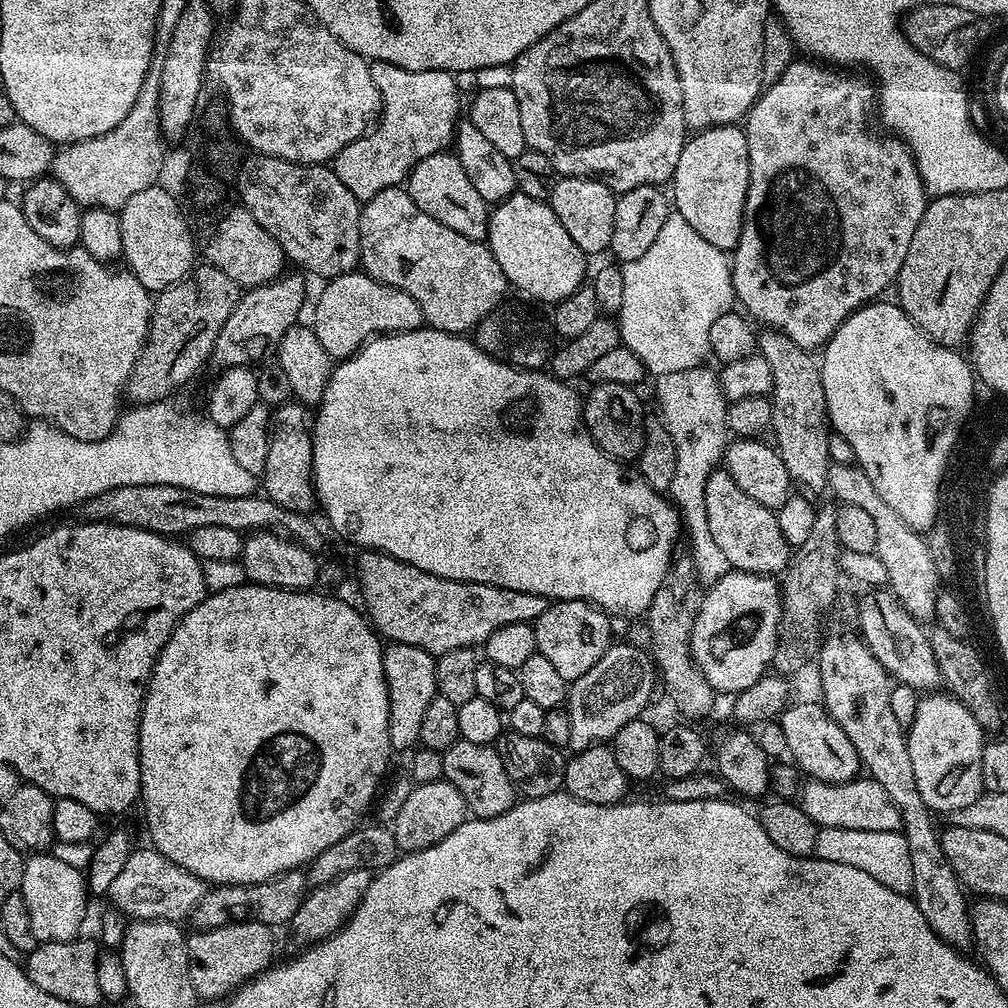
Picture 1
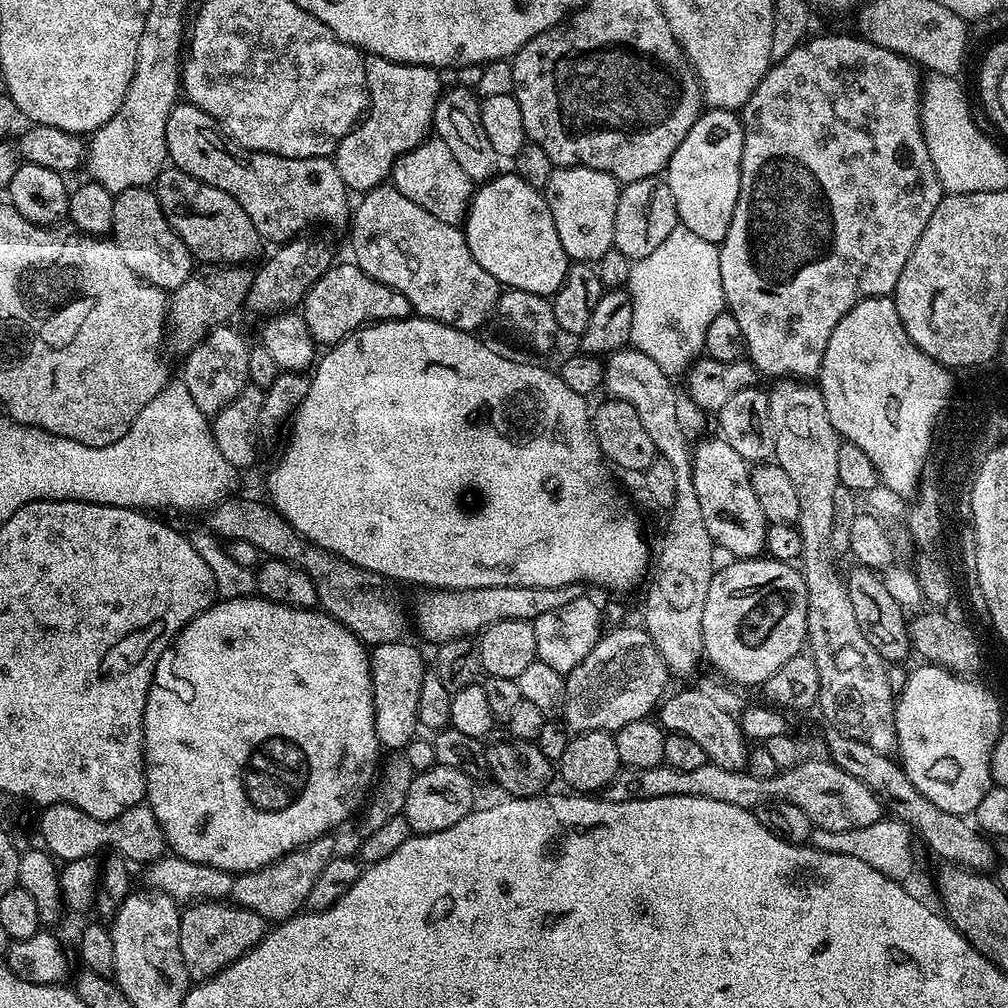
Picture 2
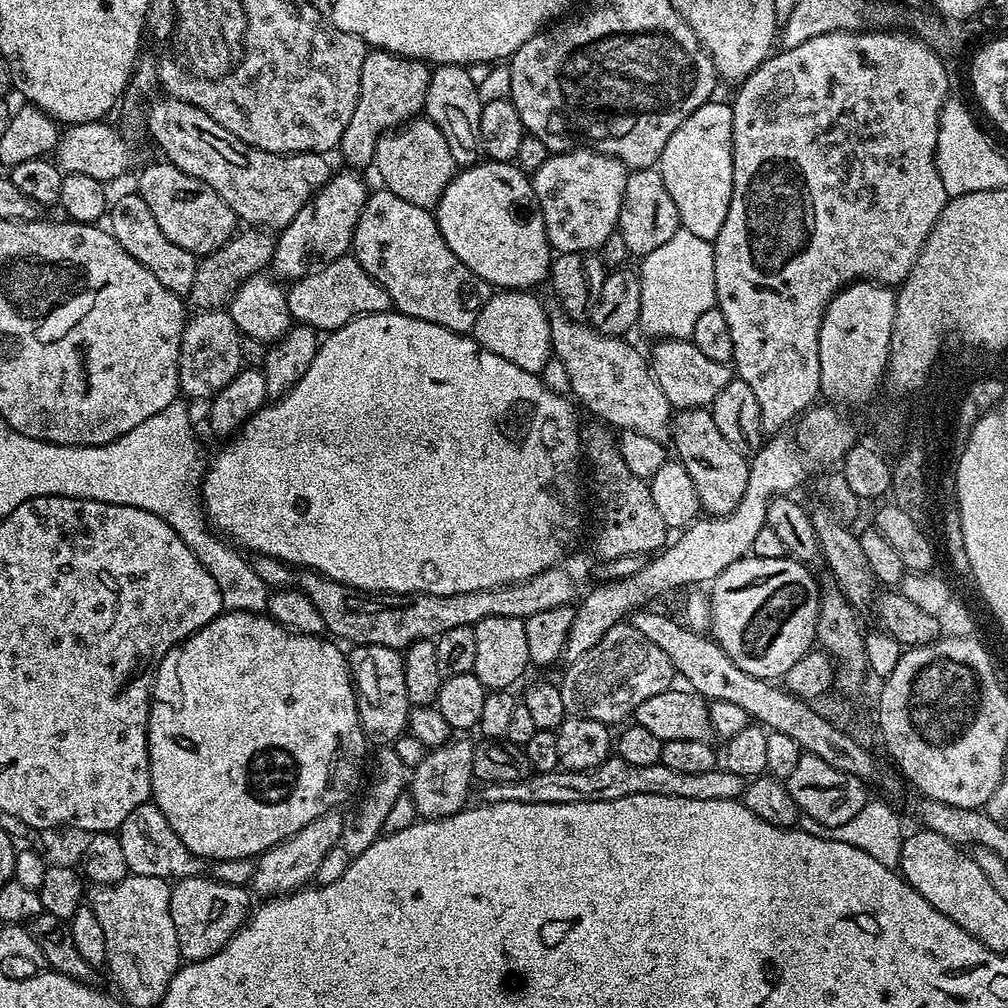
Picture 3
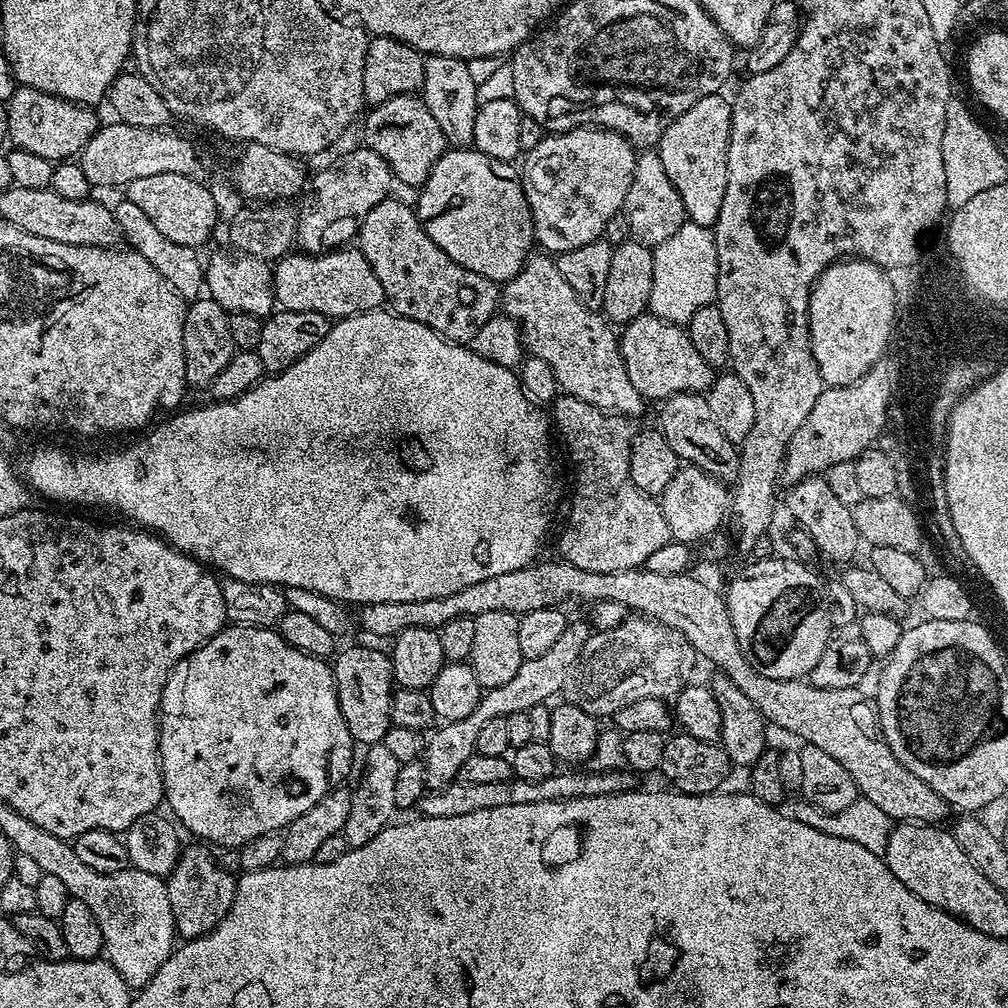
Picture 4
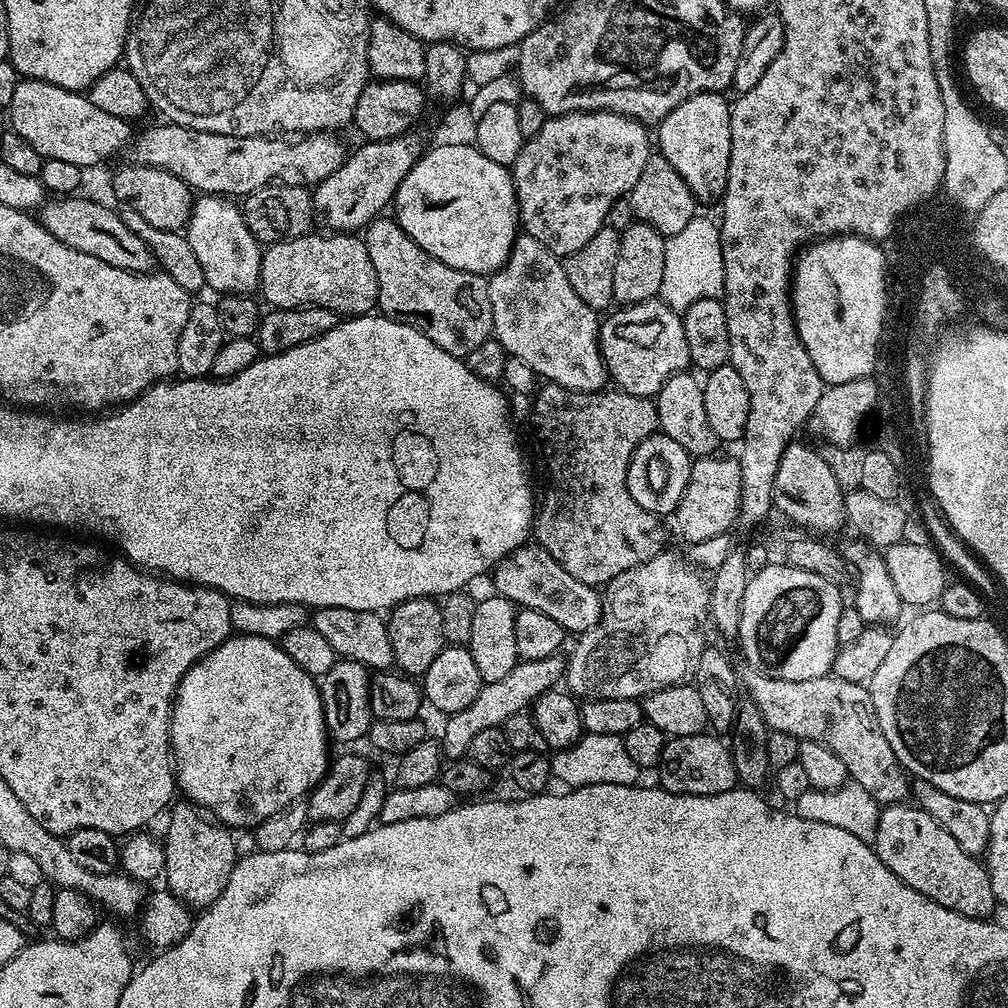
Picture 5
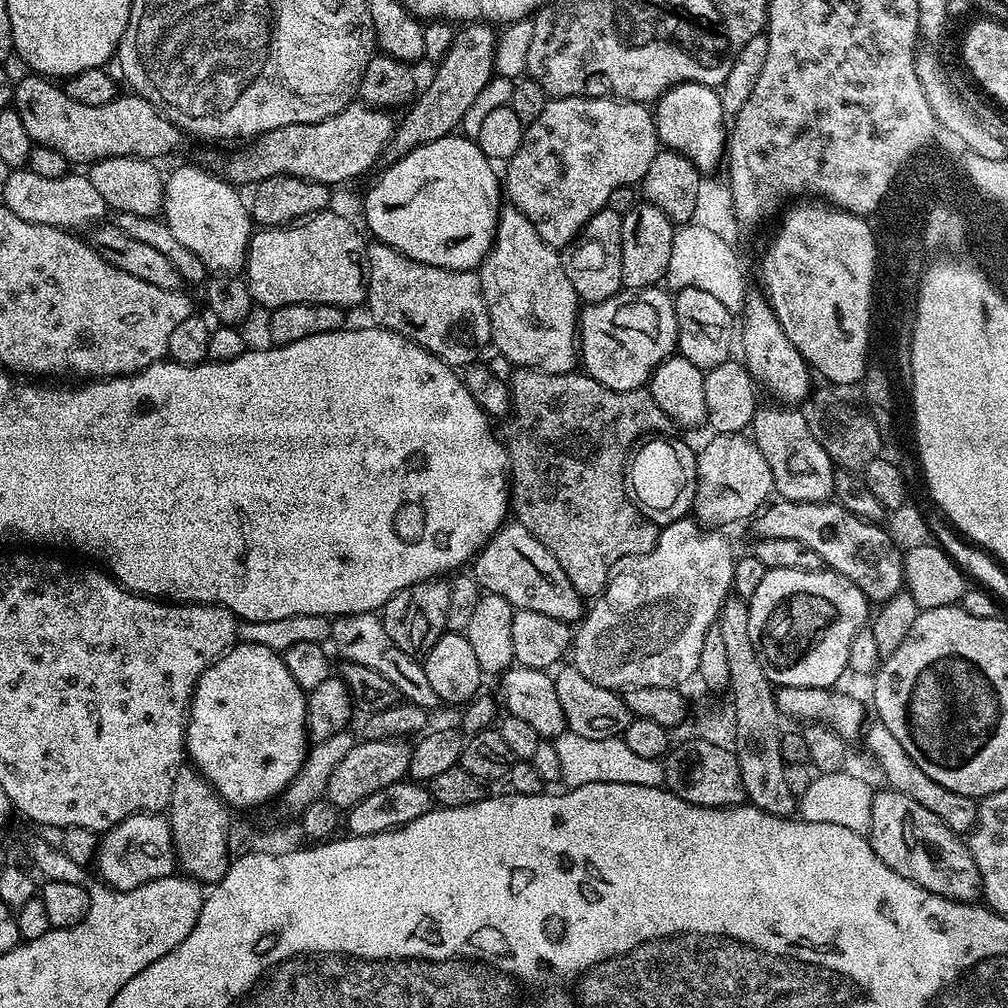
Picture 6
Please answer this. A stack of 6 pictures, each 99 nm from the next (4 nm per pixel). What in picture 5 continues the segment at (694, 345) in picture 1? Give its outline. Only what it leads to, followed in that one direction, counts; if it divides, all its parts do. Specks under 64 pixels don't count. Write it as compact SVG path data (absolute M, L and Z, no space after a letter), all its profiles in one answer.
M698 214L678 234L667 237L666 266L662 273L662 286L659 299L669 308L681 314L694 302L702 298L720 300L724 294L724 267L722 266L722 242L717 221L707 220Z

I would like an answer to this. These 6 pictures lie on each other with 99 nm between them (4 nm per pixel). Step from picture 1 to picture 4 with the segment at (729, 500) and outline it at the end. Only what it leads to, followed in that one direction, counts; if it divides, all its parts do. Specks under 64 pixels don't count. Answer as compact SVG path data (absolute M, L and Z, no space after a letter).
M683 392L677 396L668 397L659 405L659 408L660 424L658 424L658 431L664 435L666 442L670 442L670 450L674 450L674 454L680 461L684 464L695 464L697 468L701 468L703 472L710 474L716 480L735 481L740 465L740 454L737 445L732 444L730 438L726 438L726 434L722 434L722 430L718 430L718 426L714 426L714 418L710 418L707 395L699 392Z

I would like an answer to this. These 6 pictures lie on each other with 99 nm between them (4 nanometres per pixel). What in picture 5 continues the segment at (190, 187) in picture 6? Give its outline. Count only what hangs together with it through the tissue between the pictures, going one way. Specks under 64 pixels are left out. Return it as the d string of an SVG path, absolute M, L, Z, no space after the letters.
M201 195L188 215L186 235L209 289L213 288L216 294L252 294L259 289L262 245L250 234L239 203L222 196Z

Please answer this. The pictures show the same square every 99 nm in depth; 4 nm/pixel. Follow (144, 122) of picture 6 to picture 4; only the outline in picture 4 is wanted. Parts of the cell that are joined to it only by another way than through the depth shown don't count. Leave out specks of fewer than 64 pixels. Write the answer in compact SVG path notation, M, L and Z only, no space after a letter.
M23 86L17 87L8 106L8 138L15 147L30 150L41 158L53 162L68 162L79 157L80 151L95 134L98 121L91 107L75 104L69 100L59 100L57 96L46 94Z

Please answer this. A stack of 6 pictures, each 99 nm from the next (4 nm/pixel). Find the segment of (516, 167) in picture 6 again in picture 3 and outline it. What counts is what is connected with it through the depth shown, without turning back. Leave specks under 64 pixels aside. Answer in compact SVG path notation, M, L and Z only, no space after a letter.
M583 146L549 155L548 160L531 173L532 189L542 210L548 243L557 253L603 249L606 238L617 231L620 222L628 173L621 160Z

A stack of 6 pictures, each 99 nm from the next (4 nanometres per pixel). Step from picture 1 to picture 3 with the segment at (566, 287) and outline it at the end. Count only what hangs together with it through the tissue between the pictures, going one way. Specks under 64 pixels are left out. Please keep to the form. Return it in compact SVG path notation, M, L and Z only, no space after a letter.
M488 160L457 171L436 205L434 215L442 238L446 238L446 246L450 246L460 261L493 289L532 290L536 288L535 284L549 279L554 249L548 243L542 210L538 206L531 179L515 163Z

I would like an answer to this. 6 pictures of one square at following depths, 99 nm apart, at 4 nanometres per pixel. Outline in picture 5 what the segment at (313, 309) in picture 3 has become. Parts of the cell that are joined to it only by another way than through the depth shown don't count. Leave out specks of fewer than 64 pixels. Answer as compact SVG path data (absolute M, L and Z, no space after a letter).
M309 234L293 240L277 240L263 249L258 289L259 295L264 295L263 303L268 303L272 308L302 308L306 304L313 304L330 309L340 318L369 315L377 307L378 278L363 239L356 234L324 235L328 236Z

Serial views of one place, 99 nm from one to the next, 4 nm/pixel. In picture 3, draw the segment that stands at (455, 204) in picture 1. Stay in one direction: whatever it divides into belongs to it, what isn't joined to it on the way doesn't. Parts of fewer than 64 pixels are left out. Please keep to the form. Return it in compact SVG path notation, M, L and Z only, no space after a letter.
M427 118L410 120L391 132L385 132L376 143L372 164L387 191L398 194L398 198L406 198L406 202L414 202L414 206L429 210L440 203L446 186L458 171L450 146L446 146L446 138L442 138L442 130Z

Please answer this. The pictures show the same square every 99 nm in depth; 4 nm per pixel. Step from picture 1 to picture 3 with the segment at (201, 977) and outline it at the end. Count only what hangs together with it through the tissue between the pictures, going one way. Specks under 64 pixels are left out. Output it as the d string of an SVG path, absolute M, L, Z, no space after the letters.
M188 876L172 884L170 918L174 922L174 934L178 934L180 955L188 962L205 960L222 950L250 915L247 887L239 883L223 884L220 880L211 880L209 876Z

